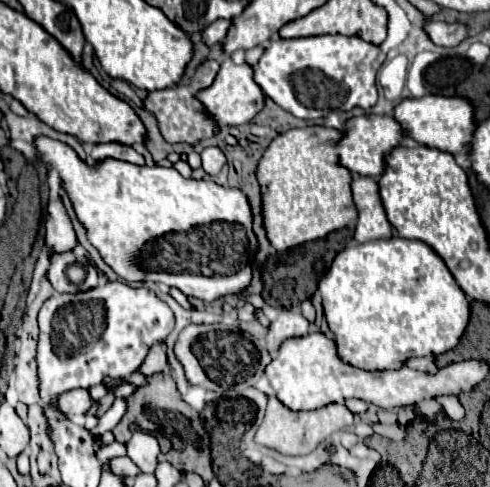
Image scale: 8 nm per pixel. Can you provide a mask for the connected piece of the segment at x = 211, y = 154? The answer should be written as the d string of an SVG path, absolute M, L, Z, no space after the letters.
M206 147L202 151L202 169L212 177L212 175L218 175L222 165L226 163L226 157L224 153L218 149L218 147Z

